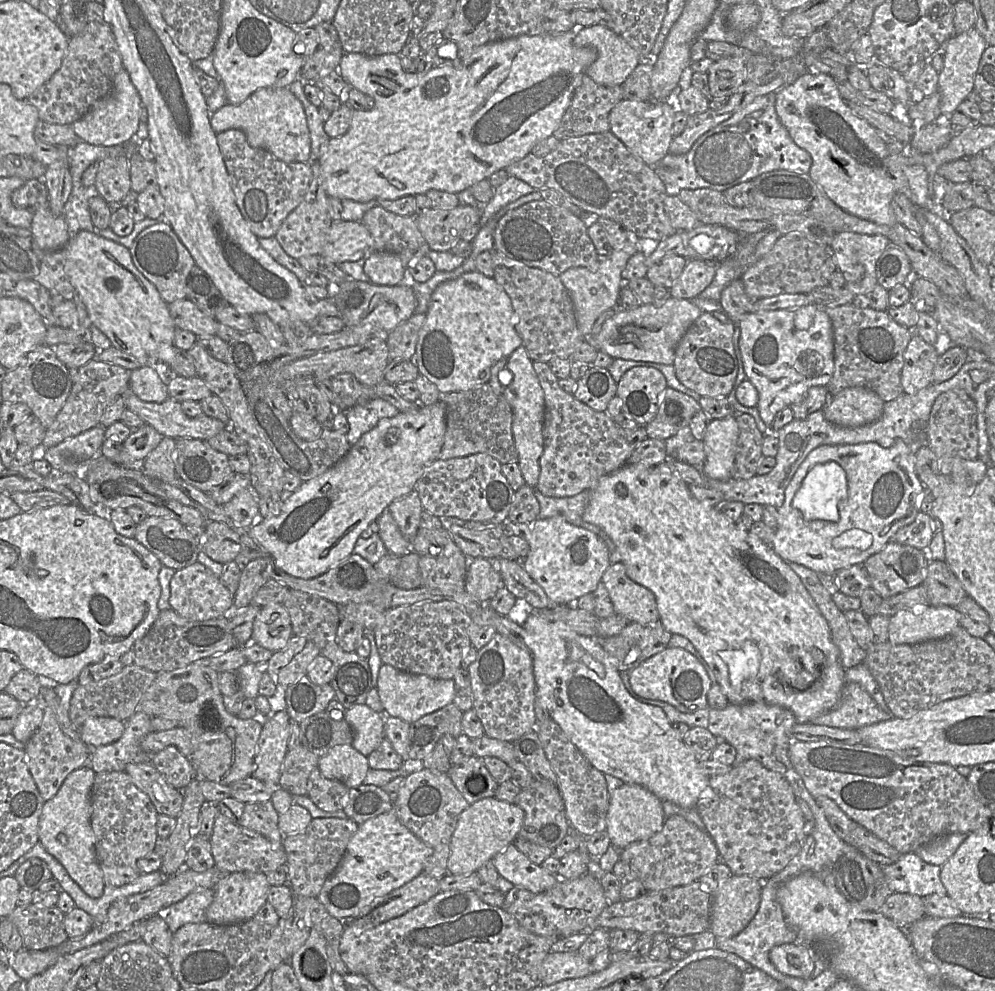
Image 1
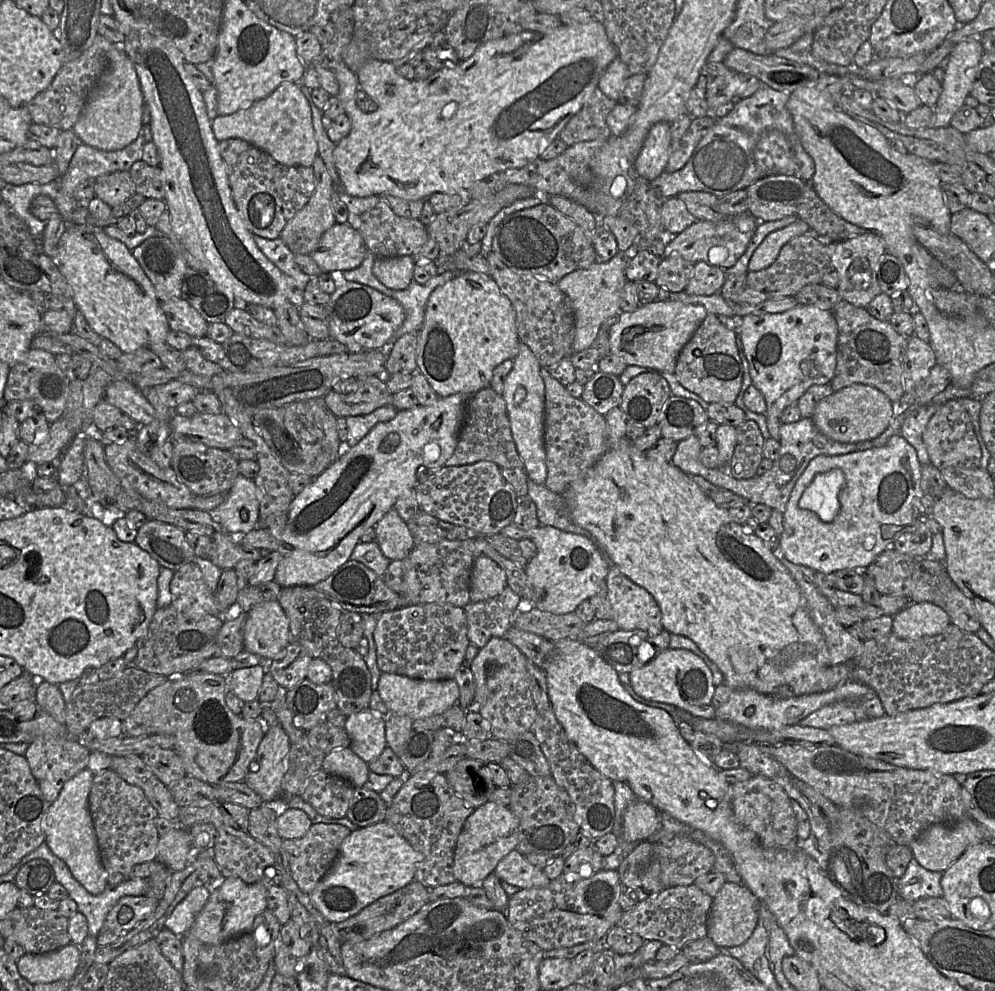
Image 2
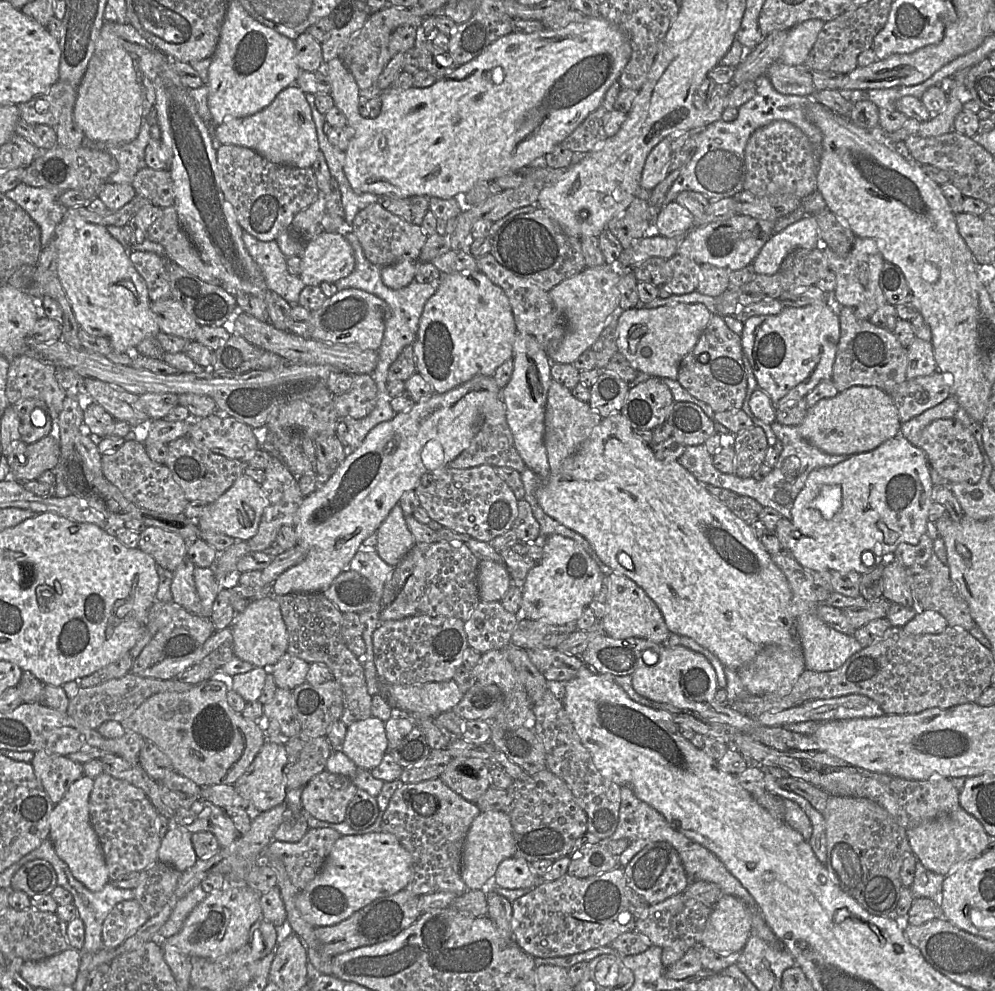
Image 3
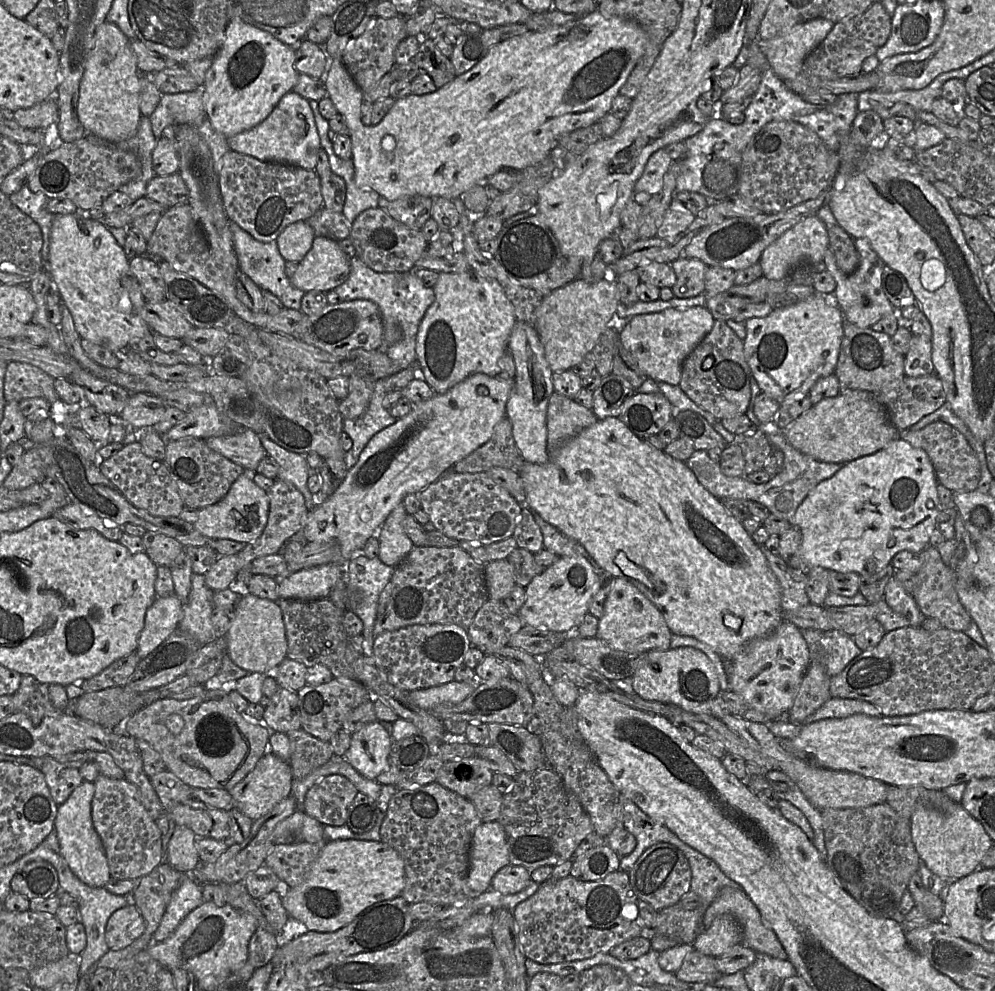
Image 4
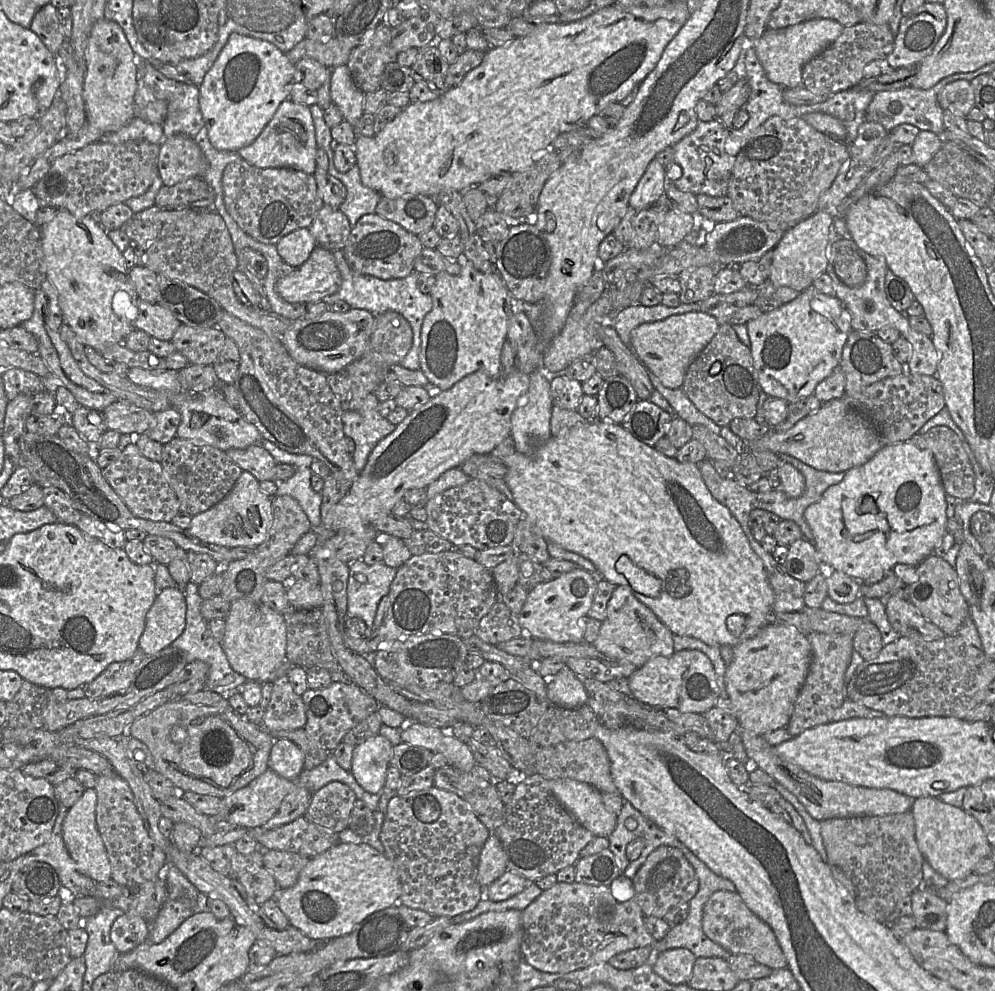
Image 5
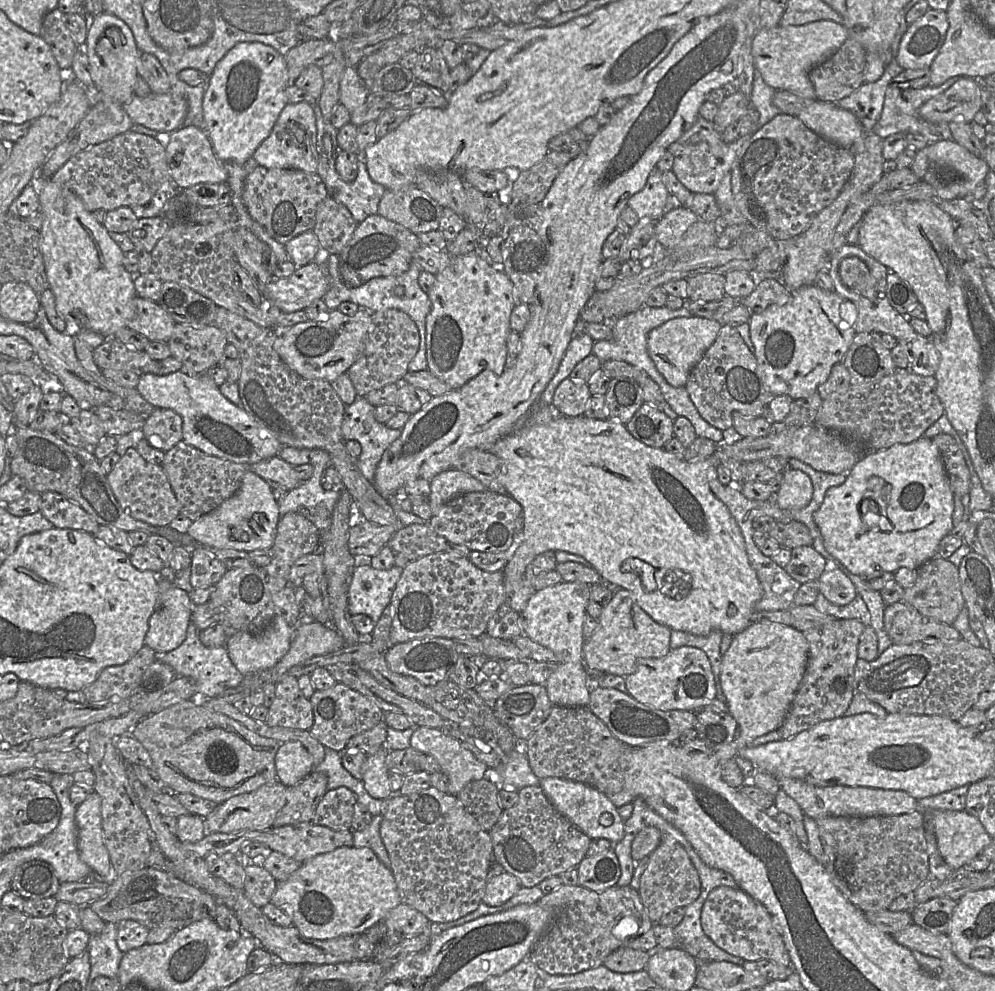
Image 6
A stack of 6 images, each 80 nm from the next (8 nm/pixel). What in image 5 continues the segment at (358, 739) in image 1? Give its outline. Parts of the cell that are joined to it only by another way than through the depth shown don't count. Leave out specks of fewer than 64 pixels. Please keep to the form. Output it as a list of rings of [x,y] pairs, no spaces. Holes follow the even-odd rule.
[[[377,734],[355,746],[351,772],[364,790],[376,794],[384,789],[393,745]]]

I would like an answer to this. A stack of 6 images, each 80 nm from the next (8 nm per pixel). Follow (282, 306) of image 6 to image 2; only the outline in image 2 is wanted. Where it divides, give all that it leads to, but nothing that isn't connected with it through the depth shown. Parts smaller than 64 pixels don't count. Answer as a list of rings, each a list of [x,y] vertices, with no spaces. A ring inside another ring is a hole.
[[[347,223],[334,224],[321,237],[317,248],[309,255],[323,273],[357,268],[368,250],[359,231]]]

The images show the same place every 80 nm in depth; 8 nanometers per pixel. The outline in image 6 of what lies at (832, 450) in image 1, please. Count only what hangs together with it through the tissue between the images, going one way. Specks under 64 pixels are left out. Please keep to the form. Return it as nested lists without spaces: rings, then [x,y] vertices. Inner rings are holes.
[[[922,436],[910,443],[894,444],[886,449],[871,450],[863,454],[850,470],[844,483],[839,486],[830,487],[826,491],[822,505],[813,513],[813,520],[821,533],[826,551],[835,561],[842,564],[855,575],[862,578],[871,578],[872,576],[879,576],[886,572],[895,573],[901,567],[918,569],[921,565],[936,557],[940,541],[946,535],[951,534],[950,531],[954,527],[952,522],[953,511],[954,494],[950,488],[949,479],[944,469],[938,447],[931,438]]]

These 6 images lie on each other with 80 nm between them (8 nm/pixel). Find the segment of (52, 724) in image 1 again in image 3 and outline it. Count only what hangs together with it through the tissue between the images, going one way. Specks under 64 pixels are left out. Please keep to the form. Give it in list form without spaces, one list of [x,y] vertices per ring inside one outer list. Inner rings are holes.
[[[44,750],[34,752],[31,765],[54,804],[59,803],[70,785],[84,775],[83,764]]]

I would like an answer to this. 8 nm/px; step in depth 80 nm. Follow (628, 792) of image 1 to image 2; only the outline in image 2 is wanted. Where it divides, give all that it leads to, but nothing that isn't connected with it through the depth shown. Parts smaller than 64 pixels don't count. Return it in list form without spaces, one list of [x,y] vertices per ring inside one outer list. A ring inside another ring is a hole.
[[[636,799],[623,813],[621,839],[630,843],[647,841],[660,827],[659,810],[648,802]]]

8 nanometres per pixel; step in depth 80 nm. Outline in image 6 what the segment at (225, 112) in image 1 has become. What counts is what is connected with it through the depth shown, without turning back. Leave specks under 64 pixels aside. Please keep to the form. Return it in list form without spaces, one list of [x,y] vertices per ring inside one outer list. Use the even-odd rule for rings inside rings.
[[[288,103],[281,111],[270,135],[255,150],[252,159],[268,169],[302,170],[316,173],[319,161],[317,151],[316,119],[312,105]]]

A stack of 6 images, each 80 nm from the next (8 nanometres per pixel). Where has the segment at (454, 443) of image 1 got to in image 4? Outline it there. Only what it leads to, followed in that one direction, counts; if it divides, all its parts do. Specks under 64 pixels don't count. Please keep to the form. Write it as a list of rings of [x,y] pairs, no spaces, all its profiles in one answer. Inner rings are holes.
[[[505,416],[494,427],[491,438],[452,469],[458,473],[479,473],[502,467],[519,473],[524,463],[514,441],[511,422]]]

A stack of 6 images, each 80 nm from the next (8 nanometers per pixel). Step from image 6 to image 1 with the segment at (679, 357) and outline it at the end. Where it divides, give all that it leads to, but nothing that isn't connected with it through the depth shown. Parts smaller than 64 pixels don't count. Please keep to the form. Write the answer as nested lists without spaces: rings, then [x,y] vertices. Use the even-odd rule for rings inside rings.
[[[670,296],[657,302],[640,304],[631,310],[618,309],[615,315],[604,322],[597,335],[590,336],[597,349],[613,359],[674,365],[677,345],[701,314],[702,310],[690,300]]]

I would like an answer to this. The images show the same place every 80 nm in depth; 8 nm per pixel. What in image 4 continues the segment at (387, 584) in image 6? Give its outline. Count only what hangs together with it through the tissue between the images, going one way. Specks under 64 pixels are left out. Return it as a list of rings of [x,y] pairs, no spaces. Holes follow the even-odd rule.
[[[362,551],[346,563],[347,585],[359,592],[359,602],[347,610],[353,611],[363,622],[364,655],[368,657],[373,655],[378,600],[394,571],[394,567],[385,565],[378,557],[370,559]]]

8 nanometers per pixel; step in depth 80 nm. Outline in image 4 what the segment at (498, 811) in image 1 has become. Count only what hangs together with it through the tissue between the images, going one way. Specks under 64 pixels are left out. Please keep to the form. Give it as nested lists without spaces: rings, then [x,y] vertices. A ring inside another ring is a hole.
[[[498,820],[477,826],[472,837],[469,862],[467,885],[478,894],[489,890],[496,873],[510,864],[506,832]]]

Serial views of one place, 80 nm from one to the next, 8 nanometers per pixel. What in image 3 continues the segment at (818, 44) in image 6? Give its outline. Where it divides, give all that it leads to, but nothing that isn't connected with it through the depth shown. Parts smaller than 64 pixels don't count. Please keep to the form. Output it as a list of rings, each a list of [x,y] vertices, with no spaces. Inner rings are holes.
[[[810,19],[790,29],[777,61],[790,66],[804,64],[824,24],[821,19]]]

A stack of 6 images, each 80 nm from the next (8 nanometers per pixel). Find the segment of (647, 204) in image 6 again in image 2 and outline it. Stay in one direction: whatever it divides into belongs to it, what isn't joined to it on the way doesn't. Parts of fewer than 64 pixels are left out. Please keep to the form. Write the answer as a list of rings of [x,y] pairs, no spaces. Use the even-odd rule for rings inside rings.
[[[668,122],[654,124],[636,158],[634,168],[637,174],[649,182],[666,170],[672,144],[670,128]]]

